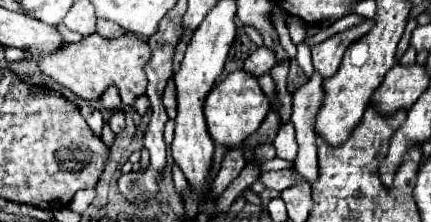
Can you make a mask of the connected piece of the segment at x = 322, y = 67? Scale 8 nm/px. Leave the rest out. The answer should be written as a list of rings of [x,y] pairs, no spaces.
[[[367,19],[365,23],[361,23],[359,27],[353,27],[353,29],[347,29],[339,35],[333,35],[329,39],[325,39],[323,43],[319,45],[313,45],[313,67],[315,71],[327,79],[331,75],[335,75],[335,71],[339,69],[339,63],[341,63],[341,57],[345,53],[345,49],[357,41],[361,35],[369,33],[375,24],[374,19]]]

